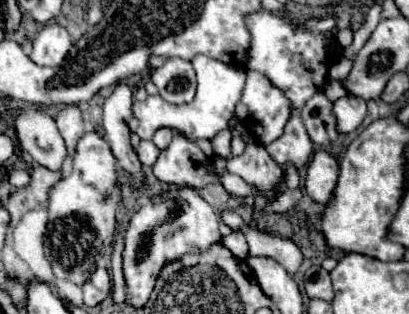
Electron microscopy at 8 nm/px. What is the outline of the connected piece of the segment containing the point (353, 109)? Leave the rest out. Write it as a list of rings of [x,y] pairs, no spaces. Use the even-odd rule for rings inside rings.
[[[343,96],[333,104],[333,112],[337,116],[337,130],[339,132],[353,132],[367,114],[365,100],[359,100],[359,96]]]

